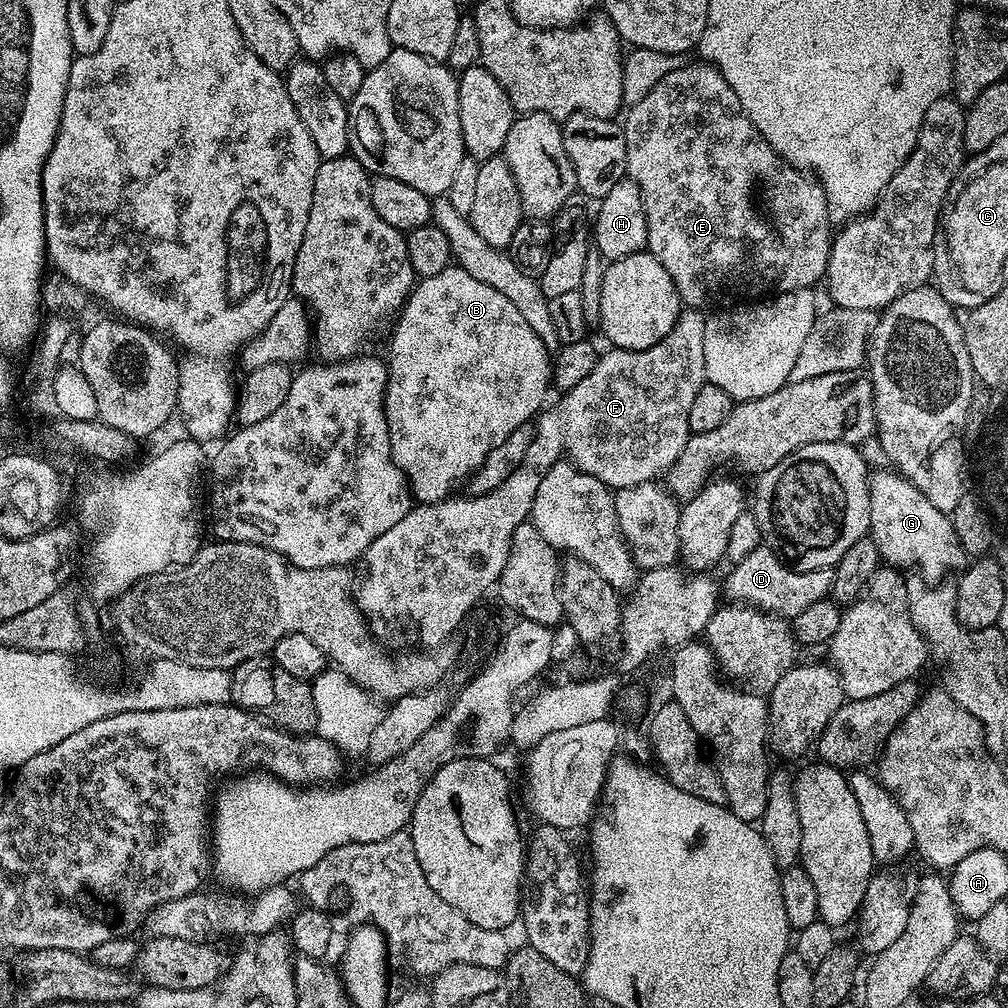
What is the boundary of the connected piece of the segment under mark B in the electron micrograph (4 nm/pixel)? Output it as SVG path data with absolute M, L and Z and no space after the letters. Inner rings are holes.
M450 266L442 270L442 274L425 276L413 287L404 307L395 317L396 329L392 332L392 341L388 344L388 389L384 395L384 413L390 434L390 450L397 466L404 471L408 479L408 489L416 504L437 504L439 500L449 499L452 487L461 480L467 481L472 473L477 472L486 462L492 450L502 446L518 426L529 423L545 407L544 395L550 389L550 349L543 344L542 338L534 334L528 322L520 314L517 307L505 295L498 293L494 287L478 282L466 270Z

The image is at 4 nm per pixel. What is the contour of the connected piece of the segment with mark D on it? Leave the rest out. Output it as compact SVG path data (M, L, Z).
M761 546L746 554L742 562L732 564L732 573L728 581L723 581L722 588L727 599L732 602L751 604L753 608L761 608L773 616L791 618L802 614L813 602L829 599L834 582L832 568L819 568L813 572L797 572L788 567L771 548Z

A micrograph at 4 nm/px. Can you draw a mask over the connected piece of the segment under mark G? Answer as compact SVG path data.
M887 470L888 472L876 472L873 471L868 478L868 489L870 490L870 522L868 523L868 531L870 533L870 538L874 542L874 546L880 552L881 561L885 565L891 566L897 570L905 570L904 568L912 568L908 570L915 570L919 575L923 576L925 580L929 582L940 582L953 572L953 574L959 573L961 569L965 567L966 557L962 546L958 542L958 534L954 534L954 526L952 525L952 518L949 513L943 512L942 510L937 510L936 507L931 504L931 502L926 502L926 498L923 494L918 491L917 488L913 486L908 479L901 476L899 472L895 470Z

